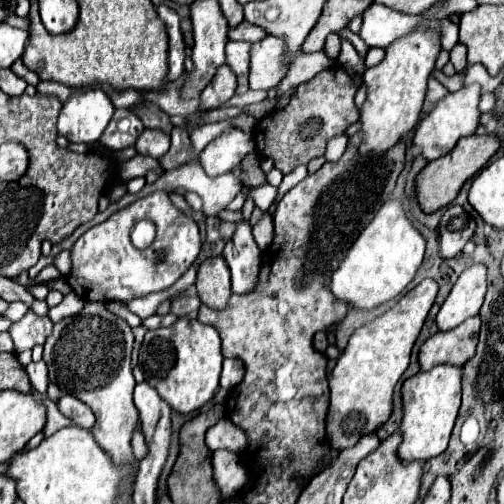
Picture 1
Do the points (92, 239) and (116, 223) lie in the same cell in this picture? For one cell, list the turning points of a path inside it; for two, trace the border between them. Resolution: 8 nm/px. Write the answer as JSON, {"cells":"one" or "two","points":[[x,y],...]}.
{"cells":"one","points":[[108,239]]}

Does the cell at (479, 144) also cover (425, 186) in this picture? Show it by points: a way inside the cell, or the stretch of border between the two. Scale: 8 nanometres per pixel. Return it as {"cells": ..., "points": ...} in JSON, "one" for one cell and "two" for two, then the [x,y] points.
{"cells":"one","points":[[457,167]]}

